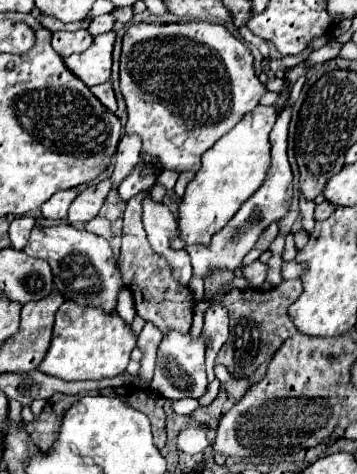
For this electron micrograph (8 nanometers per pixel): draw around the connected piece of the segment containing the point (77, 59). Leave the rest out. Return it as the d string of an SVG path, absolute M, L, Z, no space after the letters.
M114 32L96 36L88 50L64 58L66 68L72 74L76 74L76 78L80 78L88 88L106 82L110 78L110 68L112 68L114 40L116 40Z

